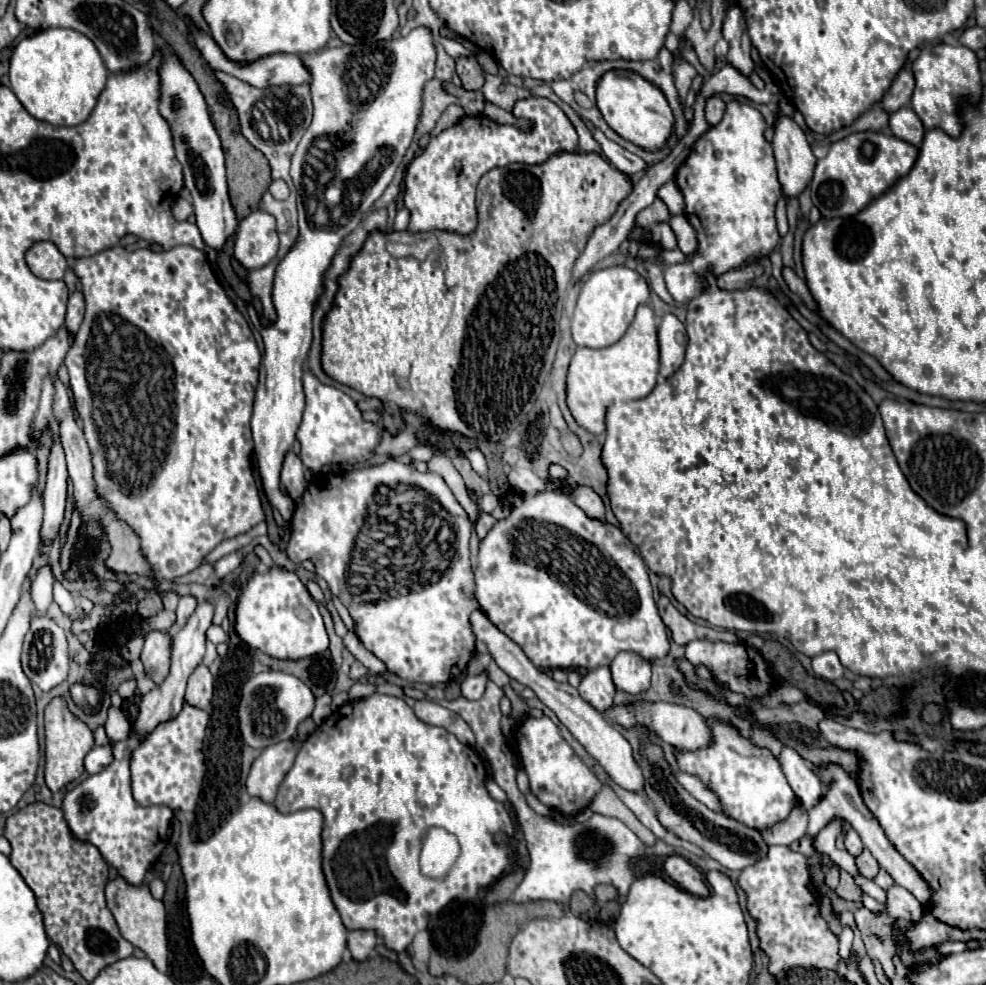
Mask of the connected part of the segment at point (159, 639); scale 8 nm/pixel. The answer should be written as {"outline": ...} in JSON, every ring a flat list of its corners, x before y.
{"outline":[[151,631,145,637,145,647,141,651,141,661,145,669,151,673,151,679,155,683,161,683,169,673,169,645,171,639,165,631]]}

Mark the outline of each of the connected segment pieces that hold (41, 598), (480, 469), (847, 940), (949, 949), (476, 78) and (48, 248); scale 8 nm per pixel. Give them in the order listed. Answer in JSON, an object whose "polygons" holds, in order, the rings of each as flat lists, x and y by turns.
{"polygons":[[[43,567,37,571,37,577,33,581,33,591,31,597,35,601,35,609,37,615,45,615,49,605,53,603,53,593,51,593,51,583,53,583,53,575,49,571,49,567]],[[469,451,467,453,467,457,469,457,469,461,471,461,471,465,473,465,473,469,479,473,479,475,487,475,487,461,485,461,485,457,483,457,483,453,481,451]],[[845,927,843,933,839,935,839,955,841,955,841,961,849,961,849,947,851,947,851,941,853,941,853,929]],[[943,941,943,943,937,945,937,951,939,951,941,955,959,953,959,951,965,951,965,949,967,949,967,947,965,947,965,943,961,943,961,941]],[[473,55,457,59,457,75,461,77,463,87,471,91,479,91,485,83,485,71]],[[49,241,35,243,27,251,25,261,27,261,29,269,33,271,33,275,37,275,39,279,63,279,63,275,67,271,67,259]]]}

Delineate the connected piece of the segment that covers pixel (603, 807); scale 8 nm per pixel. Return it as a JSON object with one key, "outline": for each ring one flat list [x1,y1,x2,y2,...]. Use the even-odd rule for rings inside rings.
{"outline":[[603,787,591,801,591,811,593,813,601,813,601,815,609,815,609,817,617,817,621,819,645,845,653,847,655,845,655,835,617,799,617,795,609,789,609,787]]}

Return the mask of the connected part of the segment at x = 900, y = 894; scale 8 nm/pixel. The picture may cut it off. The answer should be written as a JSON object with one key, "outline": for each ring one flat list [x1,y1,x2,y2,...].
{"outline":[[891,887,889,891,887,891,887,905,883,907,881,903,877,903,875,899,871,899,871,897,867,897,867,899,861,899,863,901,863,905,867,907,867,909,879,909,879,911,883,911,883,913,887,913,887,915,891,915,891,917,895,917,895,919,907,919,907,921,921,921,921,917,923,917,923,905,907,891,907,889,903,889,903,887]]}

